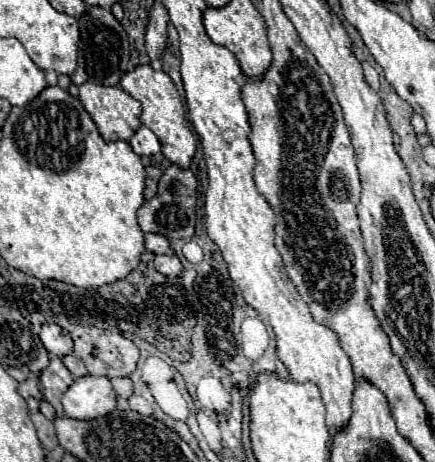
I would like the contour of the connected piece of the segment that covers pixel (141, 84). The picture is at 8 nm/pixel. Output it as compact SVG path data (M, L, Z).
M143 64L143 66L135 66L131 72L123 74L121 88L129 96L133 96L135 100L141 102L139 120L143 126L153 130L153 134L159 138L161 152L165 154L165 158L169 158L173 164L177 164L181 168L189 168L191 158L195 154L197 140L195 140L195 134L191 132L189 122L185 120L185 106L181 102L181 96L177 92L173 80L165 72L157 72L149 64Z

